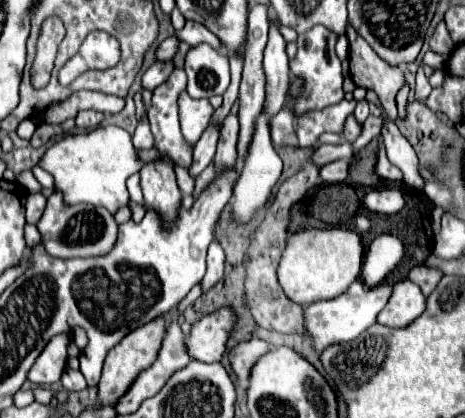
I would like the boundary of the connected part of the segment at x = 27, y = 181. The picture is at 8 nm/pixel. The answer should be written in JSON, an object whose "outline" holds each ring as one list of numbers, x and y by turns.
{"outline":[[20,172,20,174,16,176,16,180,18,180,28,192,42,192,42,186,40,186,40,182,34,178,32,172]]}

